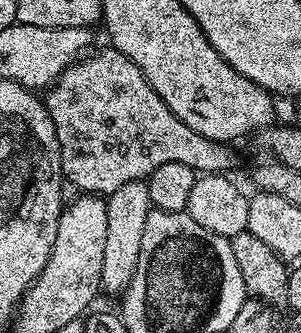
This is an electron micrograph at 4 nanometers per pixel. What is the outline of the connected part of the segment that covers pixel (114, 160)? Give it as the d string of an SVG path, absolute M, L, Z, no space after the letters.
M112 46L105 47L99 52L91 51L69 64L44 96L58 139L60 171L67 185L75 184L79 193L105 198L120 190L120 186L127 182L146 180L168 162L184 162L184 166L192 166L195 174L233 173L238 156L227 141L204 138L204 134L196 134L192 126L180 122L180 118L168 110L164 98L152 90L140 66L136 66L132 58L120 54L120 50Z

